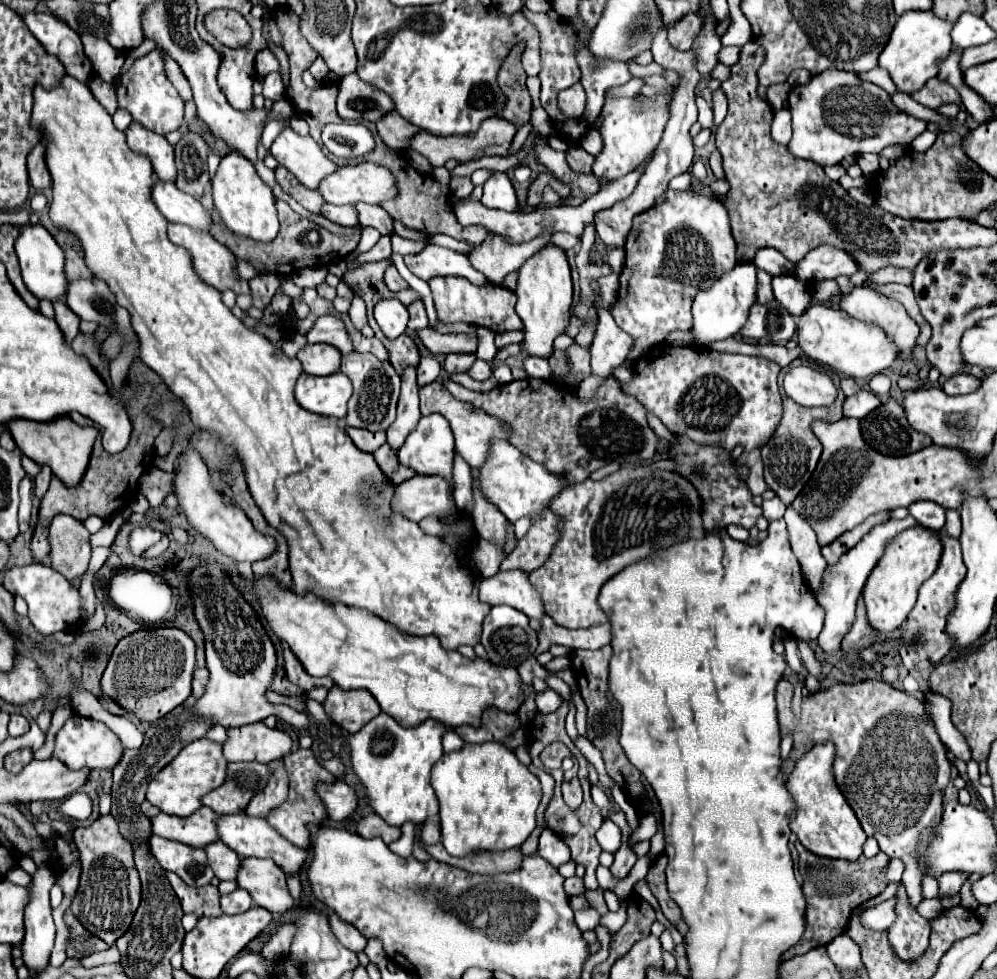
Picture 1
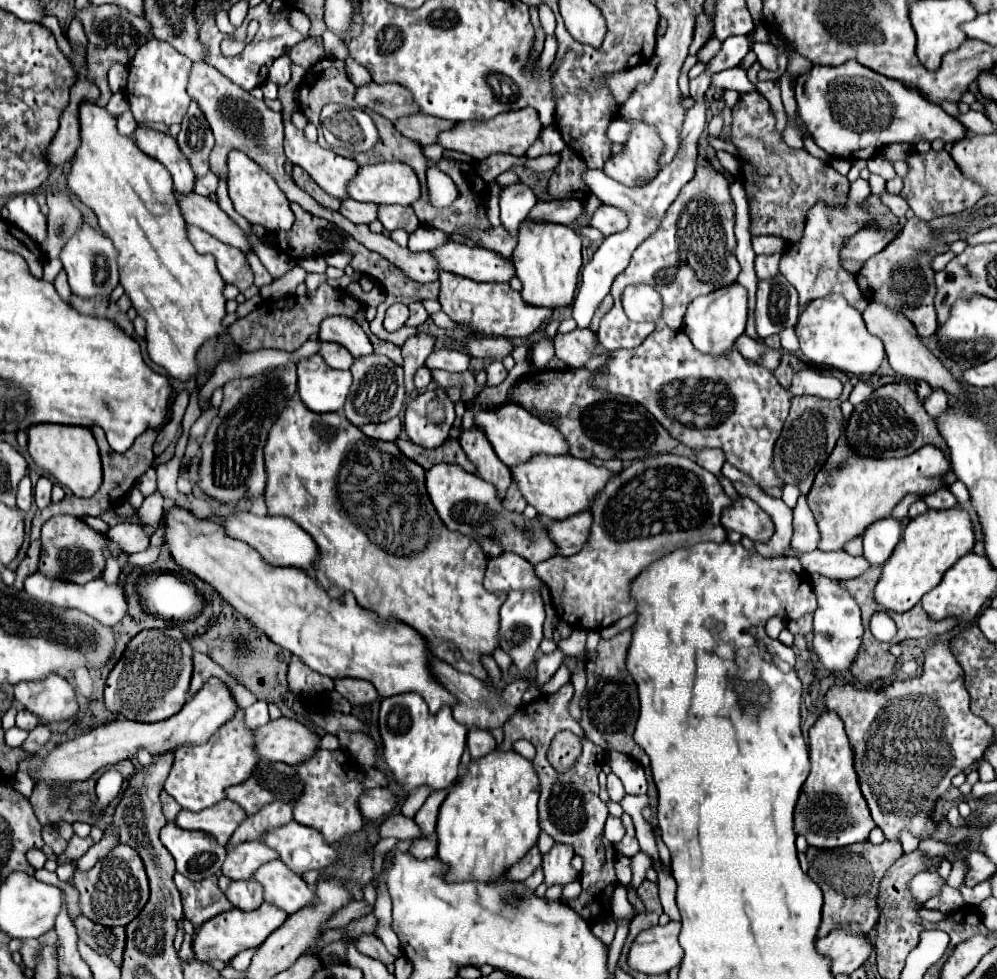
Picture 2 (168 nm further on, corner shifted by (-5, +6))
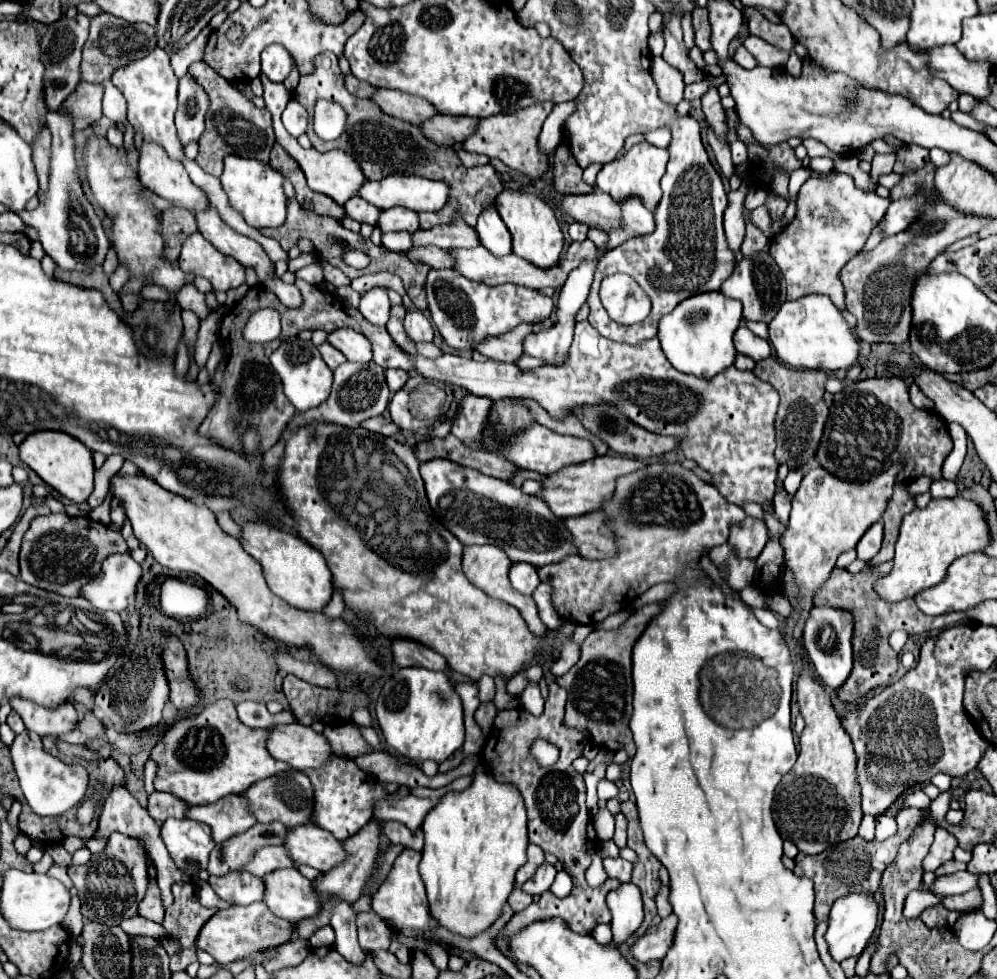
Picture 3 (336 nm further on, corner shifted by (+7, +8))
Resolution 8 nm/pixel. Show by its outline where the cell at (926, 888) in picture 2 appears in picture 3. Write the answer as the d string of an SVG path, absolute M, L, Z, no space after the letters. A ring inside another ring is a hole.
M958 872L950 876L940 876L936 882L930 886L932 892L938 892L940 896L952 896L952 894L964 894L972 888L978 888L980 874L970 874L970 872Z

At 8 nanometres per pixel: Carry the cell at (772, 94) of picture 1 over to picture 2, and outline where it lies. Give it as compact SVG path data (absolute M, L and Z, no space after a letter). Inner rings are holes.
M752 44L752 50L756 52L762 68L770 70L770 72L778 72L778 64L776 64L776 48L774 44Z

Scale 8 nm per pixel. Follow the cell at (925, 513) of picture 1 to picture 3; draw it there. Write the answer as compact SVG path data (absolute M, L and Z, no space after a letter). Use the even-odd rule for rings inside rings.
M934 480L932 488L930 488L932 498L954 498L958 494L958 486L954 480Z

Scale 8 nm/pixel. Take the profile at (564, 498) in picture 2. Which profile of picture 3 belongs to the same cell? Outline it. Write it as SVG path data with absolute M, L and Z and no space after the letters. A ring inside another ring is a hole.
M596 456L590 462L582 462L576 466L568 466L556 474L550 474L544 480L544 490L538 494L550 510L560 516L560 518L572 518L572 516L584 516L594 510L600 510L606 500L612 498L612 492L616 490L616 480L620 476L632 474L632 470L646 468L644 462L636 458L626 458L626 456Z

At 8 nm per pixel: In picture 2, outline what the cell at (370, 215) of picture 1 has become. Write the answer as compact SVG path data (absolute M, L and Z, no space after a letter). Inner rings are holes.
M398 204L380 206L378 208L378 220L390 232L394 232L398 228L402 228L406 232L414 232L420 226L420 222L418 222L418 218L410 206L398 206Z

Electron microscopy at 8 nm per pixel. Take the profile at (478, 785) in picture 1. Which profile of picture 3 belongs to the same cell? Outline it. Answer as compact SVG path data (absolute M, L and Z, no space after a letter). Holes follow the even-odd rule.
M478 766L472 784L462 792L446 792L436 808L426 816L422 824L426 846L422 850L420 874L428 890L430 914L446 930L464 938L474 938L488 930L500 916L502 908L514 890L514 874L528 860L528 830L526 808L520 792L510 784L500 784L490 776L486 766Z

